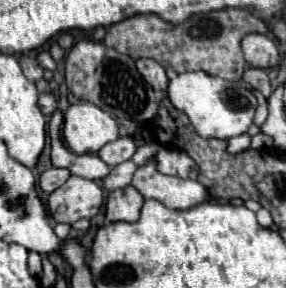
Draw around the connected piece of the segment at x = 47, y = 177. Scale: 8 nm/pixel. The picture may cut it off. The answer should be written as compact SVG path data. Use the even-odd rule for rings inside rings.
M49 168L39 176L39 190L45 192L45 194L51 194L59 186L63 186L67 178L69 178L69 170L65 170L65 168Z

